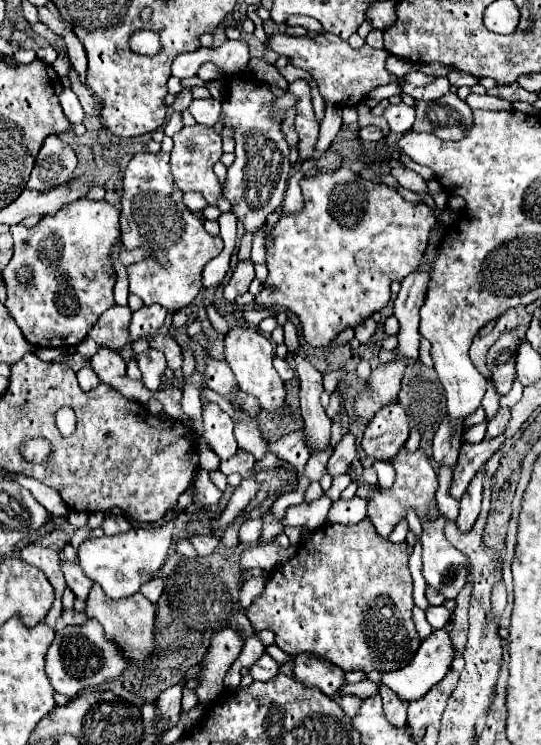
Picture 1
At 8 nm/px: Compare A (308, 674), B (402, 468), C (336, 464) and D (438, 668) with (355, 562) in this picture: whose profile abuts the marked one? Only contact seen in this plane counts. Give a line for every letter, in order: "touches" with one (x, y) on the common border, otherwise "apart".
A: touches (323, 659)
B: touches (376, 530)
C: apart
D: touches (404, 665)

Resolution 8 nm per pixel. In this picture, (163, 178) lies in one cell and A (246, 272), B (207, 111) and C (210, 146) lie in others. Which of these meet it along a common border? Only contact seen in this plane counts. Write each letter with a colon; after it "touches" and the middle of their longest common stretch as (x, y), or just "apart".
A: apart
B: apart
C: touches (173, 176)

